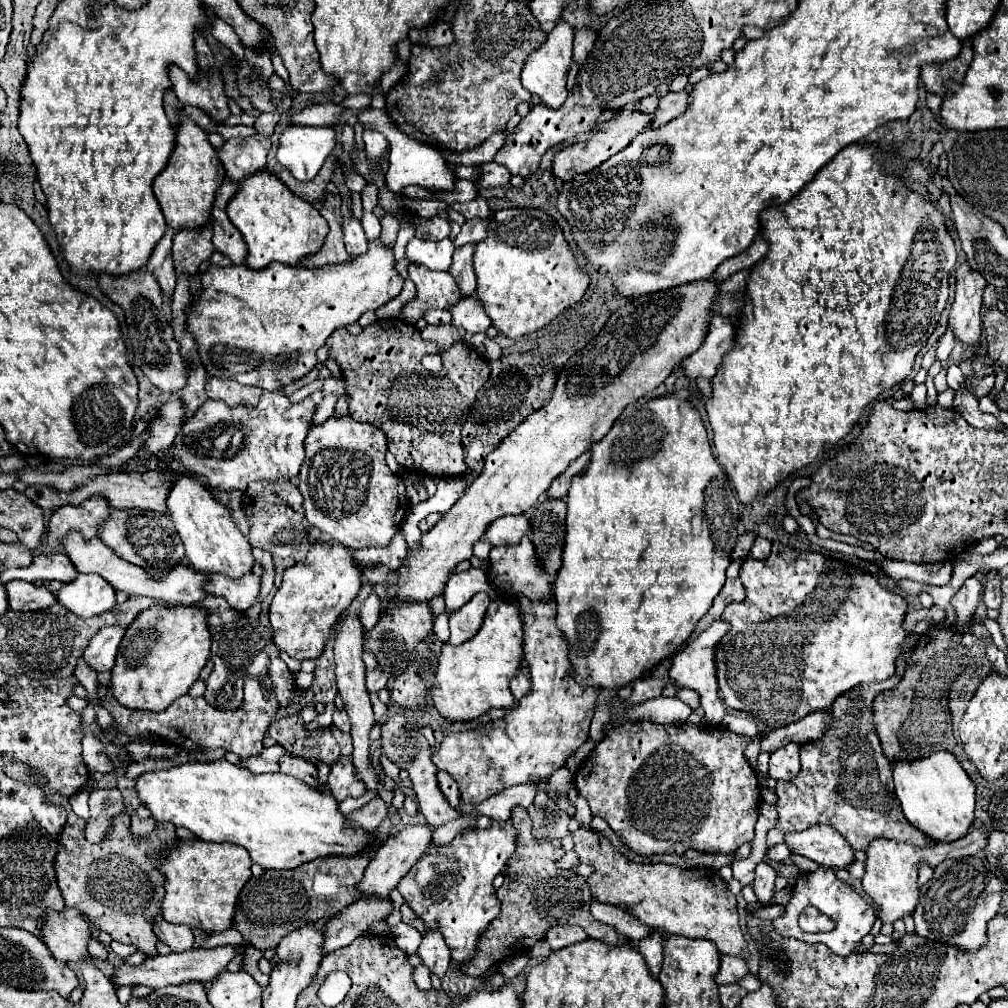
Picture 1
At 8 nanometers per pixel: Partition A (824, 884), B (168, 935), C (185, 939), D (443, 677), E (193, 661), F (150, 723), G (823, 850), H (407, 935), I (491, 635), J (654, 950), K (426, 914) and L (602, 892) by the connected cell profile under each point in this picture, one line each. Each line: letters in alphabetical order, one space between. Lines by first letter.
A
B C
D I
E
F
G
H
J
K
L

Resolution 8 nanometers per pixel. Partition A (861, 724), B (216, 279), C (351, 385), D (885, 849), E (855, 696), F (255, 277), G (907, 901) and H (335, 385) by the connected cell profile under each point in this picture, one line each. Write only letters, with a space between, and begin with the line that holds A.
A E
B F
C
D G
H

